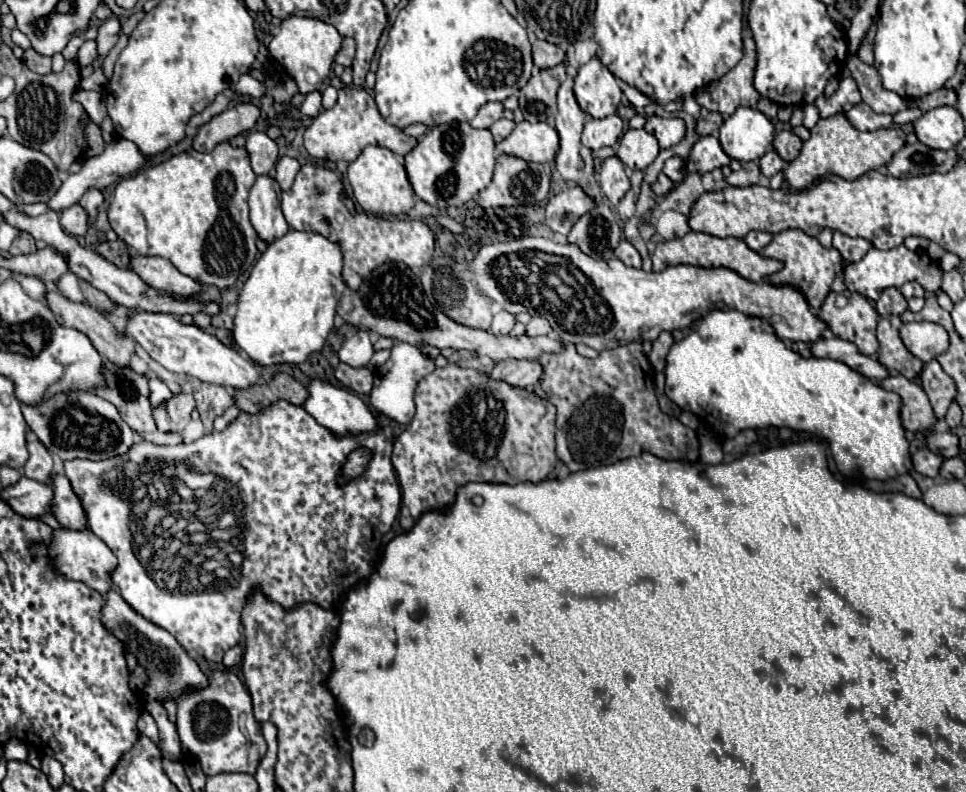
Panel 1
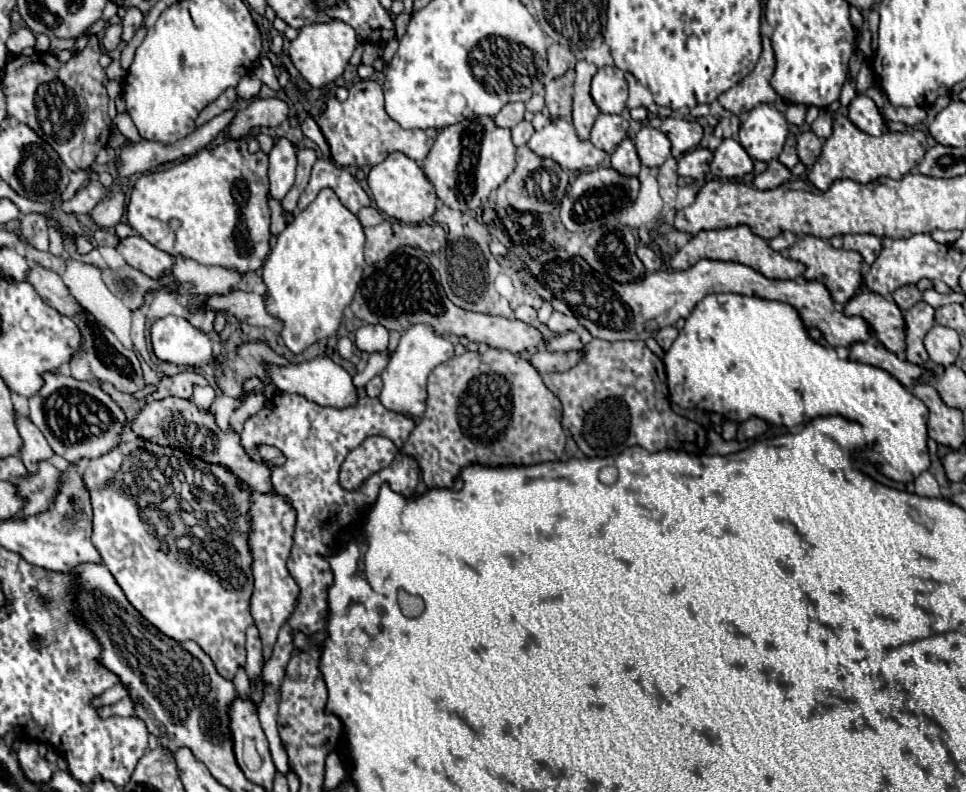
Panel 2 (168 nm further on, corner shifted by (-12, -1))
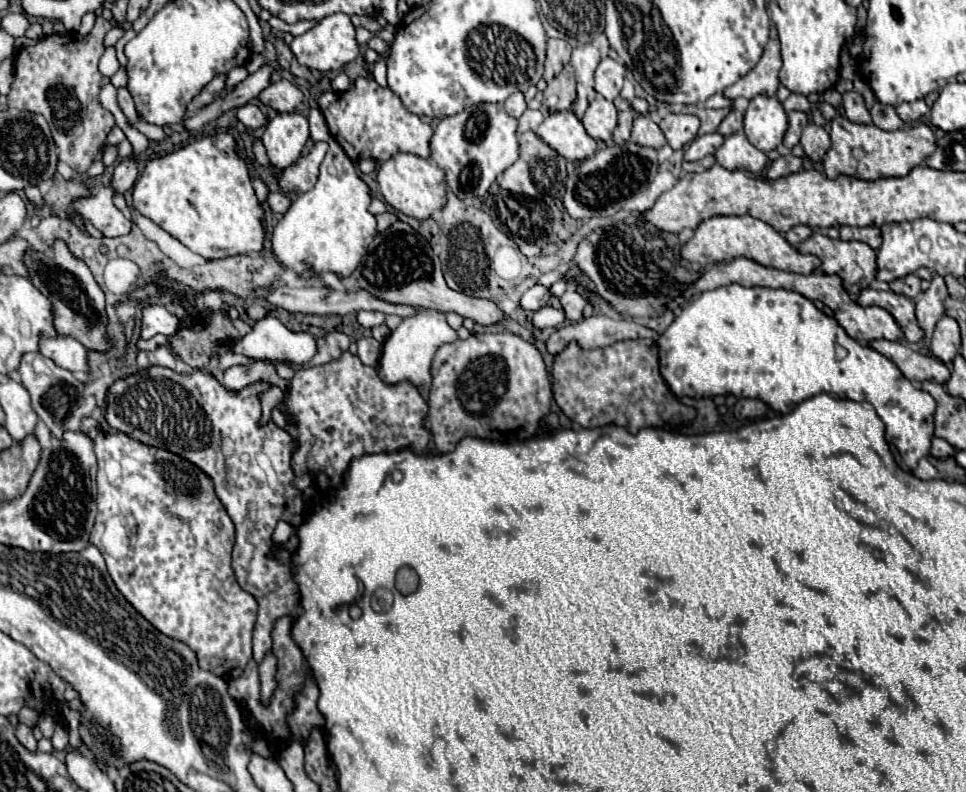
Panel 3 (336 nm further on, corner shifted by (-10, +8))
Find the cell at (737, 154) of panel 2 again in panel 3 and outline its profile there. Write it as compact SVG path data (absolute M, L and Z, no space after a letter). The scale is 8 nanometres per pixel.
M742 131L728 135L724 139L724 145L716 151L714 157L716 157L716 163L720 163L726 169L738 169L748 173L758 173L768 165L766 153L750 145L750 141Z

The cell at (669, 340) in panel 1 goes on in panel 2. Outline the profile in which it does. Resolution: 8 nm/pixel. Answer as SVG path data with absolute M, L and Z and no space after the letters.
M668 326L668 328L660 328L656 334L654 334L654 338L656 338L656 342L664 348L664 350L668 350L670 346L672 346L672 342L676 340L676 336L678 336L678 330L674 328L674 326Z

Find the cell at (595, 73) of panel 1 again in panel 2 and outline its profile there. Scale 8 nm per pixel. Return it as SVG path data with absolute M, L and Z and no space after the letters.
M604 66L592 78L592 98L600 112L622 114L628 98L626 78L614 66Z

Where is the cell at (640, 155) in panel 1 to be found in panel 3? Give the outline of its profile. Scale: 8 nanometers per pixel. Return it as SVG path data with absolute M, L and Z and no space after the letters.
M640 115L640 117L634 119L632 141L642 145L642 147L656 149L656 151L666 145L666 137L664 137L662 129L648 115Z

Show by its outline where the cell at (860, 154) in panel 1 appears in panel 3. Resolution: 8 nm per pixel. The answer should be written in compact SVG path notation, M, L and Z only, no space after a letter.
M836 115L830 121L830 139L832 139L832 147L822 159L824 173L830 179L838 175L850 175L868 181L880 177L904 177L910 173L910 169L920 165L934 151L936 145L932 129L924 123L896 131L882 131L876 125L852 123L842 115Z

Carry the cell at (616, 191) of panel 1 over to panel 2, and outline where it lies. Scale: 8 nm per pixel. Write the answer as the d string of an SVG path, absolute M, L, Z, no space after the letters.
M624 138L612 152L612 168L624 176L636 176L640 172L640 158L630 138Z

